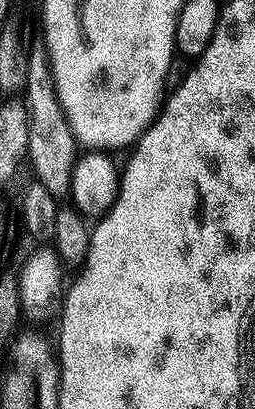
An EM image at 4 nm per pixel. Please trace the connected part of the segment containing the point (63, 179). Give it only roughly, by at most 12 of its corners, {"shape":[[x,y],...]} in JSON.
{"shape":[[29,39],[24,91],[29,165],[70,193],[80,144],[58,99],[49,50]]}

